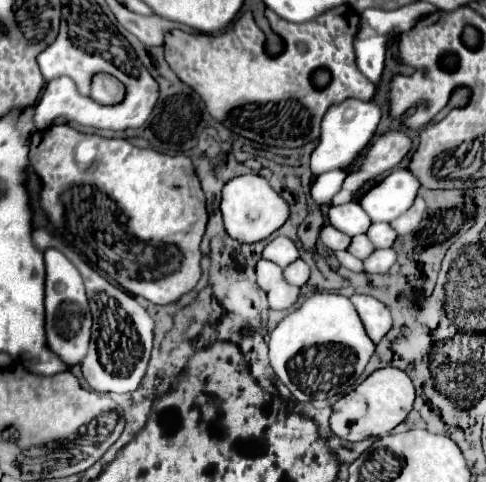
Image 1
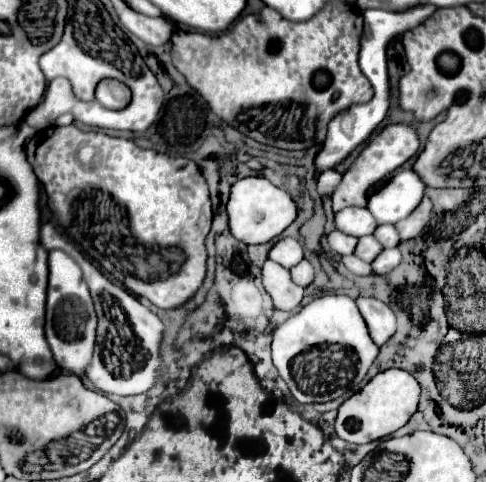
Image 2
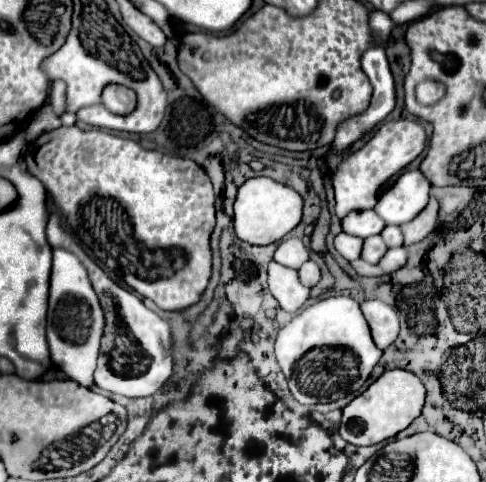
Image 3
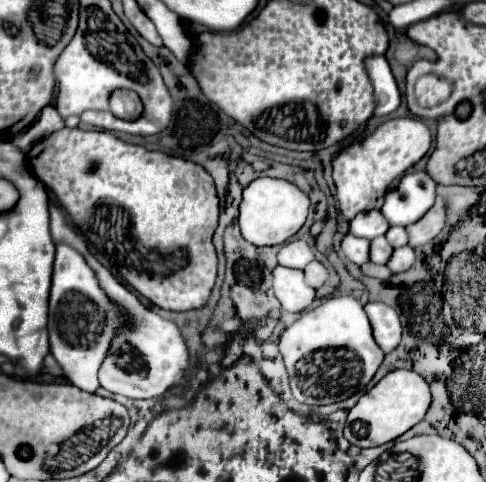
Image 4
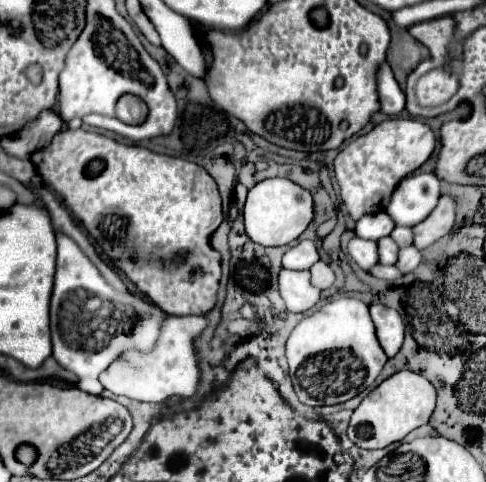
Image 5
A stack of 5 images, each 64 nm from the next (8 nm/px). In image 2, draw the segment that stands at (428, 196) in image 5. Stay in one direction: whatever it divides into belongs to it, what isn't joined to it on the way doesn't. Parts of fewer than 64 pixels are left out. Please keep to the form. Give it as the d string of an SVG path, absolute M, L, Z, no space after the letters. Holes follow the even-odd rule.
M398 170L392 180L368 200L368 210L380 224L396 224L410 216L424 198L426 184L414 170Z

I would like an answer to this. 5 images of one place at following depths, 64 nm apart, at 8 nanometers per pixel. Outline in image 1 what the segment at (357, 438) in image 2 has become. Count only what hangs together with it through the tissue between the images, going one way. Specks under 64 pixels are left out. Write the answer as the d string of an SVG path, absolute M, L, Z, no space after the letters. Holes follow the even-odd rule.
M382 368L372 372L356 390L346 394L334 404L330 428L336 436L348 442L360 442L372 436L386 436L400 422L406 420L416 398L410 376L398 368Z

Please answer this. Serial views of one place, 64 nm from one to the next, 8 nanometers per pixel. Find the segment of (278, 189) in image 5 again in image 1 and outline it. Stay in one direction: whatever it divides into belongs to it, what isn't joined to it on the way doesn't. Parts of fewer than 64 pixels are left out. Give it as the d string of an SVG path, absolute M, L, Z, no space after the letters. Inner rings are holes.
M246 174L246 176L232 178L224 186L220 210L224 216L226 232L238 242L266 240L270 234L280 230L290 216L288 202L278 192L274 192L274 188L268 184L268 180L262 178L260 174Z

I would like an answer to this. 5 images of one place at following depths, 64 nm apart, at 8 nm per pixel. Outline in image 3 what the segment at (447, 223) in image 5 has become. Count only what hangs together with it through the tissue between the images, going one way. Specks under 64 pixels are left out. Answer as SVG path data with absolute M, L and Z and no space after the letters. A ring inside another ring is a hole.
M436 198L430 200L430 204L412 220L400 226L404 232L404 244L416 244L422 242L430 232L434 232L438 228L438 202Z

